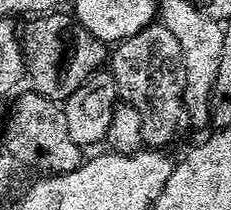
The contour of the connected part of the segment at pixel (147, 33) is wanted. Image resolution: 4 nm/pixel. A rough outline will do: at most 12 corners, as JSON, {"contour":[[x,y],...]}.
{"contour":[[155,22],[118,41],[108,71],[155,150],[184,120],[186,67]]}

